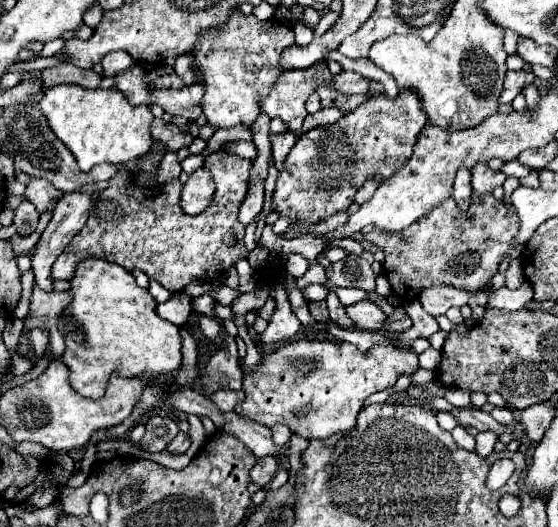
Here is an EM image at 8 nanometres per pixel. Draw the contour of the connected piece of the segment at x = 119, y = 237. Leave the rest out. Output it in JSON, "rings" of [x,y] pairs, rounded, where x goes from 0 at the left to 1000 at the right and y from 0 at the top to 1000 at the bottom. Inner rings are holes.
{"rings":[[[398,285],[376,292],[366,319],[376,323],[387,364],[373,398],[351,410],[337,410],[323,395],[326,351],[319,338],[297,349],[280,349],[280,357],[251,357],[233,342],[237,326],[215,323],[197,342],[197,353],[179,364],[154,429],[129,452],[129,463],[115,471],[108,493],[93,505],[93,524],[100,531],[125,531],[143,493],[183,490],[211,497],[229,516],[254,512],[269,531],[287,535],[297,550],[323,554],[348,528],[369,531],[405,516],[427,490],[444,486],[441,467],[434,463],[437,429],[427,421],[427,391],[444,364],[448,311],[448,304],[412,296]],[[409,440],[423,448],[430,459],[427,467],[401,463],[398,452]]]}

